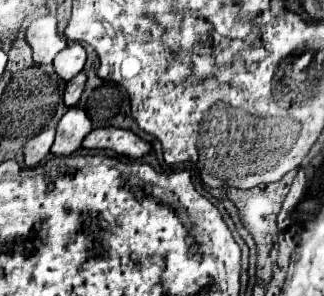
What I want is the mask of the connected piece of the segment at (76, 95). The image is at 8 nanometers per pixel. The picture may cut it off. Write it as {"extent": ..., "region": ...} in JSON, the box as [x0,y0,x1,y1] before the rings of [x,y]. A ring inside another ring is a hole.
{"extent":[64,72,86,108],"region":[[[84,72],[76,74],[76,76],[66,84],[66,90],[64,90],[64,104],[66,104],[68,108],[72,108],[72,106],[80,100],[82,90],[84,90],[84,84],[86,84],[86,74],[84,74]]]}

